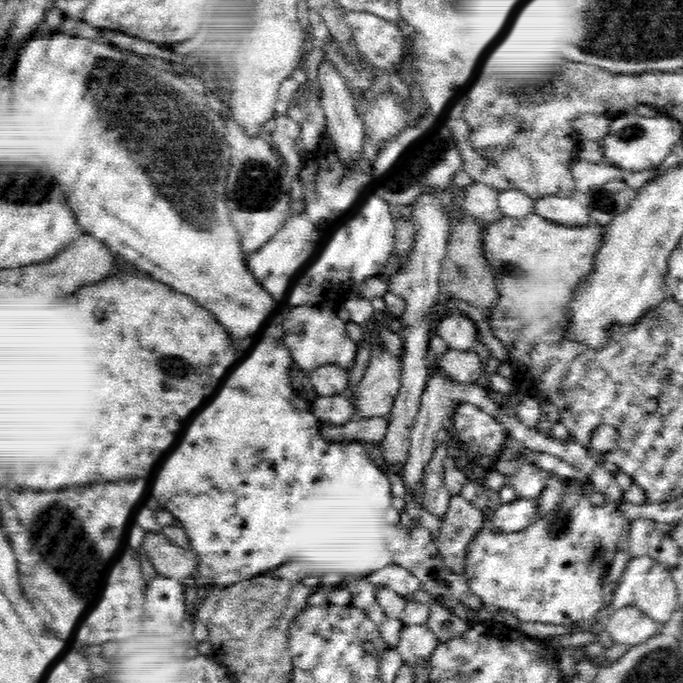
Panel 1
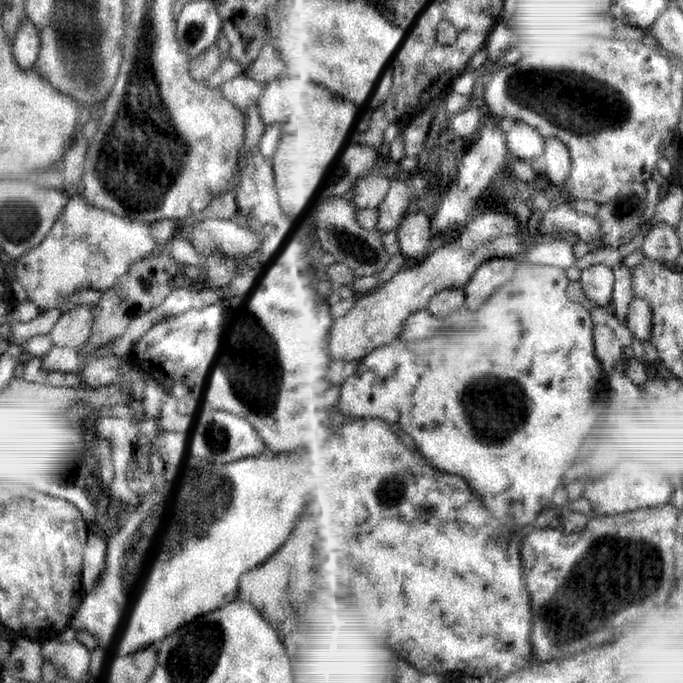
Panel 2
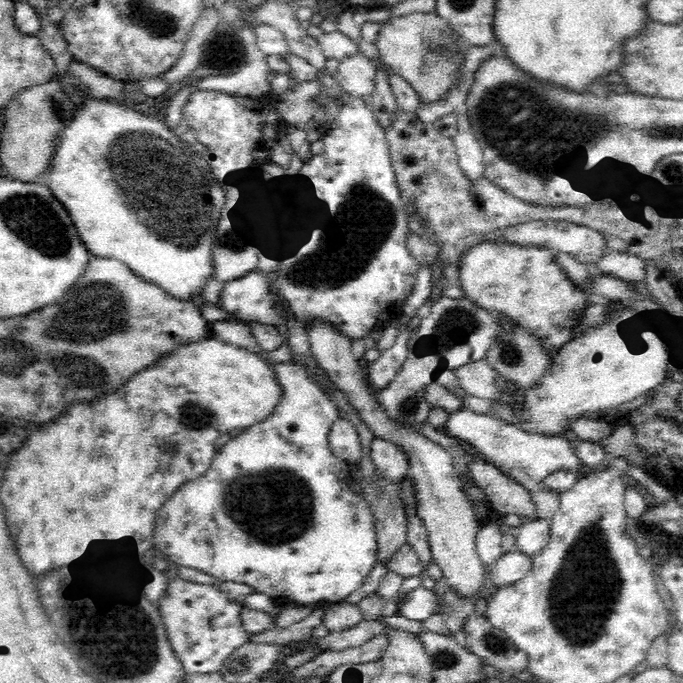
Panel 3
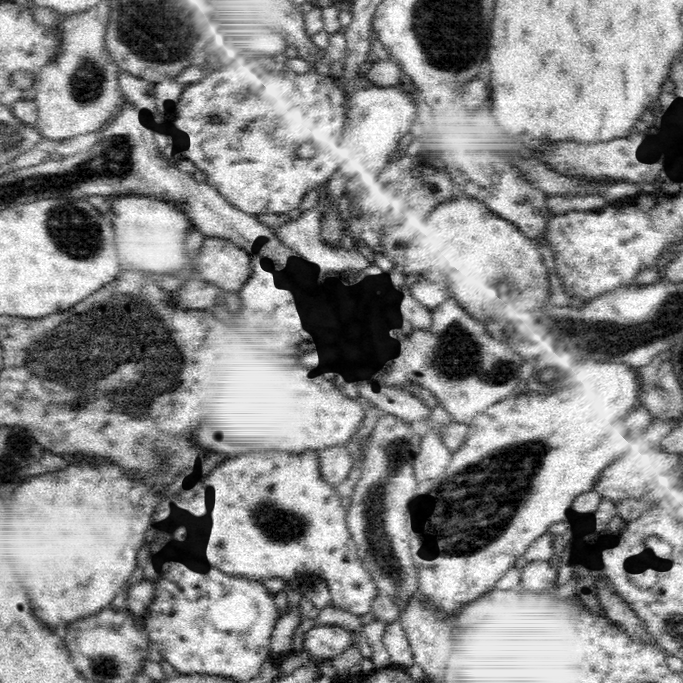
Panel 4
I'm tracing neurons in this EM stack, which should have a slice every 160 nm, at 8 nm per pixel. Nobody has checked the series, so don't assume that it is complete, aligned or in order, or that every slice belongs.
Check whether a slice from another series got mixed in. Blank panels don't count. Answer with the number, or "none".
none

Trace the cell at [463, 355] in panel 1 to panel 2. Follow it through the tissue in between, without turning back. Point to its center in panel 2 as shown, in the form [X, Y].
[390, 211]

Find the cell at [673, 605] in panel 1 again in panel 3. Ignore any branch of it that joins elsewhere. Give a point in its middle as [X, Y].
[682, 656]

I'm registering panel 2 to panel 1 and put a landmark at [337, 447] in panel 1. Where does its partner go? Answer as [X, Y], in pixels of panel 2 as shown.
[479, 319]

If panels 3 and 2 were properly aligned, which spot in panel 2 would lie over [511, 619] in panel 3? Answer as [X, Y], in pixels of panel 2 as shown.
[620, 172]

